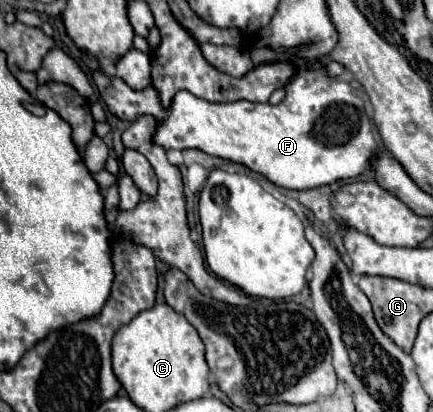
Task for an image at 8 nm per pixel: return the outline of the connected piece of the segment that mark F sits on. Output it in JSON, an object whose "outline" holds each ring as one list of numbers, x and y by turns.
{"outline":[[326,70,298,72,288,82,286,98,276,106,246,100,212,104,182,90,176,94,170,108,164,110,152,86,140,92,132,90,122,80,120,86,114,86,114,78,110,80,104,72,96,72,94,82,108,110,120,120,132,122,142,114,152,114,160,122,154,136,156,144,176,150,198,148,206,154,244,164,282,188,310,190,336,180,350,180,370,170,370,158,378,156,378,144,366,116,364,100,354,94,350,82,332,78]]}

